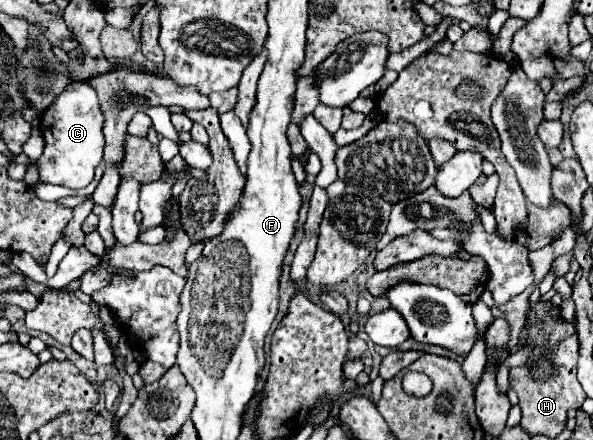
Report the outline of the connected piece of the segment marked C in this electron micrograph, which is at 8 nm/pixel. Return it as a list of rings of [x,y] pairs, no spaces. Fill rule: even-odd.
[[[71,83],[63,89],[41,115],[41,133],[45,137],[45,151],[37,161],[41,181],[63,185],[73,191],[85,189],[93,179],[95,167],[103,159],[103,123],[105,115],[101,113],[99,97],[91,85]]]

